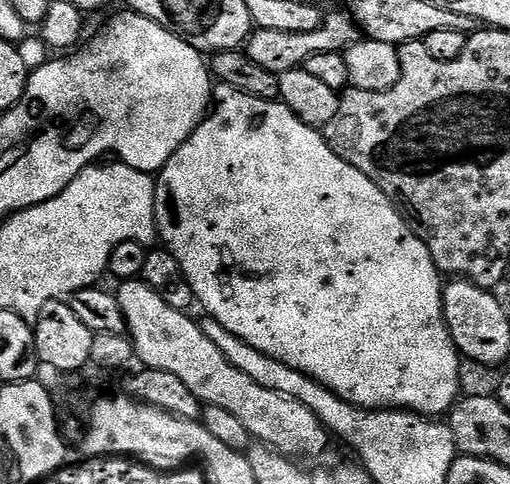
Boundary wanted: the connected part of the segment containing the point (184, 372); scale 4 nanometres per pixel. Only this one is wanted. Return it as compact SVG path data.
M141 279L134 281L124 281L118 286L117 298L120 303L121 311L124 312L125 323L127 324L126 332L129 334L131 342L135 344L135 355L148 369L156 369L157 371L169 371L172 375L177 375L177 379L181 379L181 383L185 383L189 387L189 391L193 391L193 395L197 395L197 399L203 405L216 405L217 407L225 407L225 411L230 411L232 415L237 415L237 419L241 419L241 423L245 423L245 427L250 431L252 438L256 442L262 443L266 448L282 453L283 456L292 459L300 459L299 457L319 457L327 449L327 440L329 434L324 429L323 424L317 419L317 415L313 415L313 411L309 411L309 407L305 407L305 403L301 403L297 398L289 395L281 395L281 391L269 391L269 387L261 387L261 383L253 383L253 379L249 379L249 375L245 375L245 371L237 371L237 367L233 367L233 363L229 363L229 359L225 359L225 355L217 347L217 343L208 333L203 331L202 324L198 320L194 321L191 315L177 311L173 307L169 307L169 303L165 303L165 299L161 299L161 295L157 295L157 291L150 289Z

